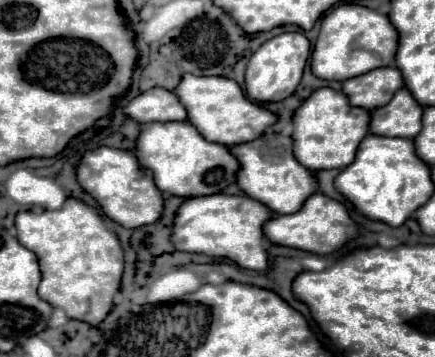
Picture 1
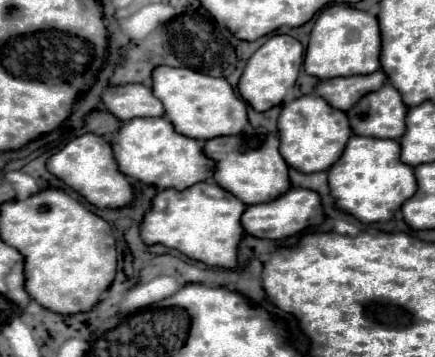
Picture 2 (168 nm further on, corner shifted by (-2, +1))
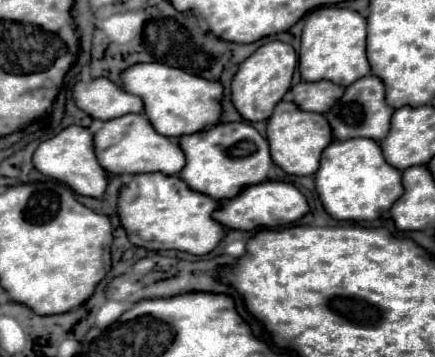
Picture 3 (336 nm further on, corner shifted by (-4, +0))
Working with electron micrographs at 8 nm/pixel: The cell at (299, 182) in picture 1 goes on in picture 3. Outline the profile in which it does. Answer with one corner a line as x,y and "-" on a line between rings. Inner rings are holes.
247,122
217,124
207,132
181,136
179,146
187,156
187,164
181,170
181,180
185,180
189,188
215,200
223,200
223,196
235,196
243,184
259,184
259,180
267,180
269,168
273,166
267,138

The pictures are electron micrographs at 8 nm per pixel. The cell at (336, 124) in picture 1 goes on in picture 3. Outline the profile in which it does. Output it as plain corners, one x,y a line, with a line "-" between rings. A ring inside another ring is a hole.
281,100
275,106
275,112
267,122
267,138
271,144
273,162
287,174
295,176
315,174
315,168
319,168
319,152
323,152
323,148
333,142
327,116
317,112
303,112
293,100

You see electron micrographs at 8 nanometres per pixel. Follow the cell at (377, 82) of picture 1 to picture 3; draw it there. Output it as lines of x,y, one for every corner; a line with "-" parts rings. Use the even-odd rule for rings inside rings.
319,80
319,82
299,82
297,86
291,88
293,100
309,112
329,112
339,96
343,96
345,88
339,84
333,84
329,80

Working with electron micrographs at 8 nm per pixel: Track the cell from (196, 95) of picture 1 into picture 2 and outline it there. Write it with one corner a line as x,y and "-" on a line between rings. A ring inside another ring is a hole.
155,67
151,73
153,95
163,103
165,117
185,137
205,141
217,135
239,135
247,127
247,105
225,79
209,77
187,67

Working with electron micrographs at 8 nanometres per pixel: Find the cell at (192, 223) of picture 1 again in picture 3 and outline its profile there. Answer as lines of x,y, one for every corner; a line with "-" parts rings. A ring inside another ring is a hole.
159,172
133,176
133,180
121,188
117,210
129,240
147,250
181,250
193,256
205,256
217,248
227,232
223,224
211,220
215,200
191,190
179,176
165,176

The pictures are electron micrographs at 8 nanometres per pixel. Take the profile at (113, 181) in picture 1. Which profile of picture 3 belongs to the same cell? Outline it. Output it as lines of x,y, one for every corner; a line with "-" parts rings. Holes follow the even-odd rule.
69,126
51,140
39,144
39,148
33,154
33,164
41,174
67,184
69,188
73,188
73,192
101,200
105,196
109,178
107,172
103,172
103,168
99,168
99,162
95,160
95,148
91,148
91,136
93,134
87,128

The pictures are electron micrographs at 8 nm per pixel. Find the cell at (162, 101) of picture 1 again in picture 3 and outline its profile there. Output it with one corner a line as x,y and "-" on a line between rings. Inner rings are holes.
95,78
91,82
77,82
73,88
75,104
89,116
99,120
113,120
129,112
141,114
143,100
123,92
123,88
107,78

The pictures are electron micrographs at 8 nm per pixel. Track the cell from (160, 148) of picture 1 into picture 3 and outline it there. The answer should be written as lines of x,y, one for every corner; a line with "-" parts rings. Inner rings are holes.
125,114
113,120
107,120
105,126
95,134
95,152
99,158
99,164
109,174
139,174
139,172
163,172
165,176
177,176
185,168
185,152
179,148
177,140
171,140
167,136
159,136
151,124
147,124
145,114

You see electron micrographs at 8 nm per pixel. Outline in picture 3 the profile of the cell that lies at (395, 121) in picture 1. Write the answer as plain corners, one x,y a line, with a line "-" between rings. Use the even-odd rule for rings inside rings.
369,74
351,86
347,86
343,98
327,112
329,124
333,128
333,134
337,140
349,140
349,138
371,138
371,140
383,140
387,136
387,124
391,124
391,112
393,108
385,100
385,84
377,76

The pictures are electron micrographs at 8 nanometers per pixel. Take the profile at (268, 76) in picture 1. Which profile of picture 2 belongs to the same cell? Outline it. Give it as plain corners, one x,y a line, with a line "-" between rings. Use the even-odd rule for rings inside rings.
273,35
251,55
249,63
245,65
245,71
239,79
239,95
255,111
267,111
271,107
277,107
283,103
285,93
293,87
301,65
303,65
301,43
289,35

